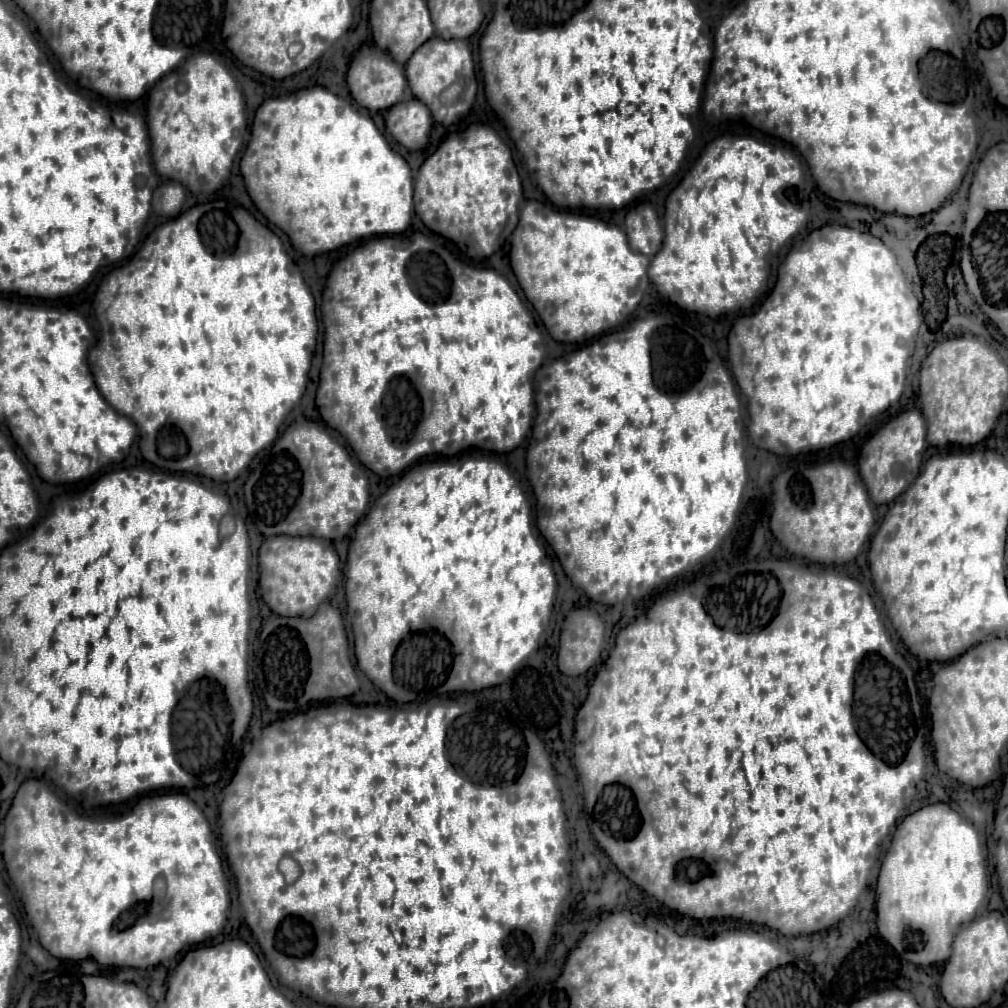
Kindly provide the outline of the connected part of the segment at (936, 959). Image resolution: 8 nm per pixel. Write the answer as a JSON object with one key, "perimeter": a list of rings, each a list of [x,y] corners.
{"perimeter":[[[944,803],[930,805],[902,821],[884,861],[886,865],[882,863],[880,867],[876,887],[878,933],[896,949],[900,957],[912,961],[914,965],[938,965],[948,961],[952,953],[952,937],[956,937],[960,925],[976,919],[978,907],[982,905],[988,891],[978,831],[974,829],[972,823],[968,823],[948,805]]]}

